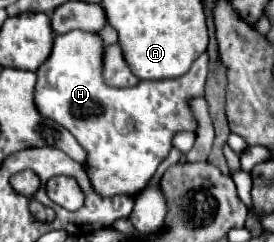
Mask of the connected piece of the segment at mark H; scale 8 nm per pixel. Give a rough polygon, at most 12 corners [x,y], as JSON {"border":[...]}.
{"border":[[54,36],[36,106],[88,152],[104,196],[136,194],[204,96],[174,80],[110,88],[102,40]]}

